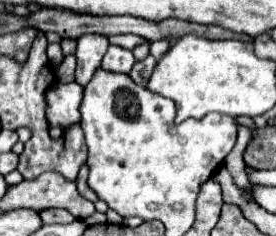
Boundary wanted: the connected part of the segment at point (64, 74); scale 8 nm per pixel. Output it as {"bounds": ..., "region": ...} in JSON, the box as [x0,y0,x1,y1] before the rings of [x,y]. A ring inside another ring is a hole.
{"bounds":[57,55,77,83],"region":[[[75,55],[65,57],[65,61],[63,61],[63,63],[59,65],[59,69],[57,69],[57,79],[59,79],[59,81],[65,81],[65,83],[75,81],[75,65],[77,65]]]}

